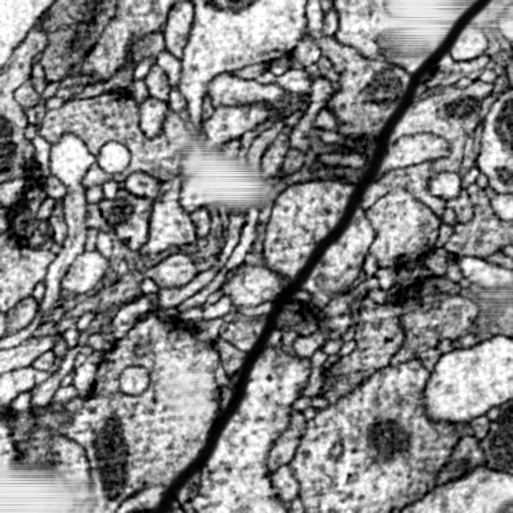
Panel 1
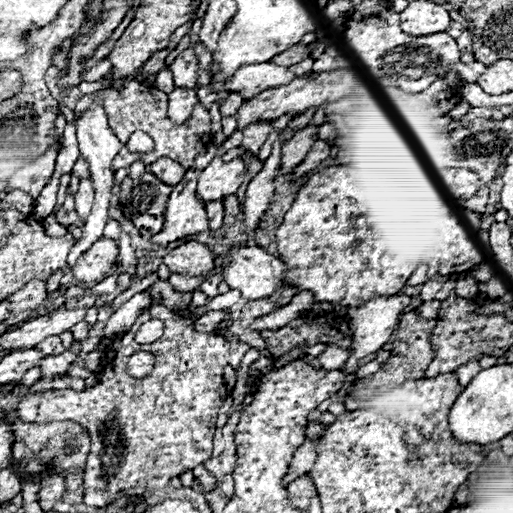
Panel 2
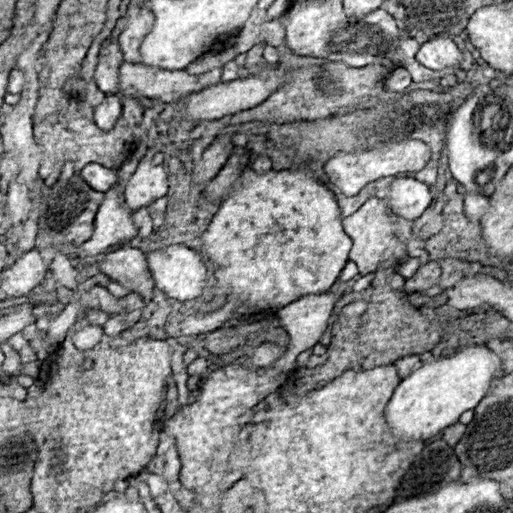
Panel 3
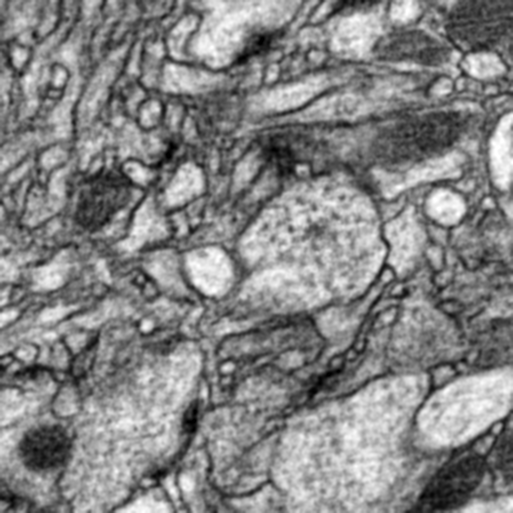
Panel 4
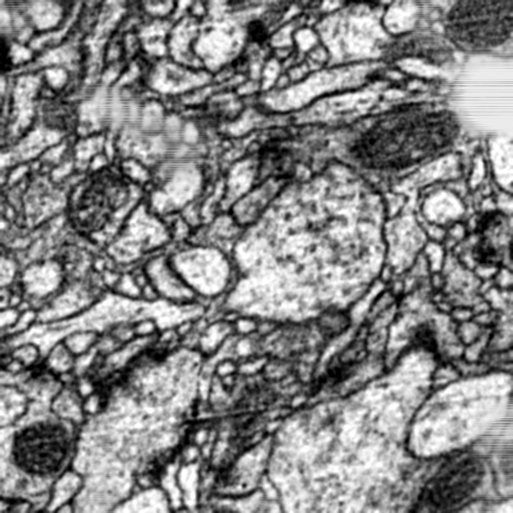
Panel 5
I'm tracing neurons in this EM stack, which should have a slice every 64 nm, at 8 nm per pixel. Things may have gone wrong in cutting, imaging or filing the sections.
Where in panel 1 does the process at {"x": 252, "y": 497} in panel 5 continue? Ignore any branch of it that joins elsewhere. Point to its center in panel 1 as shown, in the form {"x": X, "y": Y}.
{"x": 287, "y": 488}

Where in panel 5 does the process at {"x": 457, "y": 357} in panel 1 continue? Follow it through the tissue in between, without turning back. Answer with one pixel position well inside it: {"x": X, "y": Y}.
{"x": 457, "y": 416}

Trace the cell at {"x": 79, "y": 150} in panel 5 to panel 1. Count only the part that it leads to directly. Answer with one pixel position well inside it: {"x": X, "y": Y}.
{"x": 113, "y": 117}

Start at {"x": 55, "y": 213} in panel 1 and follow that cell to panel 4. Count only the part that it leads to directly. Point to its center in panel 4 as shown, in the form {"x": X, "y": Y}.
{"x": 58, "y": 183}

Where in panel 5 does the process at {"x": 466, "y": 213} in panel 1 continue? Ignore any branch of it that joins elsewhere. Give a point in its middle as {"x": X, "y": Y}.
{"x": 458, "y": 233}

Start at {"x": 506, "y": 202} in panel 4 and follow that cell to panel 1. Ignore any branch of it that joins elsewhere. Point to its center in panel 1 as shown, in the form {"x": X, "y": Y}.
{"x": 508, "y": 208}

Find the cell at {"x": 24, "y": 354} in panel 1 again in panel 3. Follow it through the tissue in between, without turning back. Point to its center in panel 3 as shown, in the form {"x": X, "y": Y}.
{"x": 1, "y": 329}

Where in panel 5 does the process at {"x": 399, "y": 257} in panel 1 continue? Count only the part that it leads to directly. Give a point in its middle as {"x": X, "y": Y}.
{"x": 404, "y": 236}

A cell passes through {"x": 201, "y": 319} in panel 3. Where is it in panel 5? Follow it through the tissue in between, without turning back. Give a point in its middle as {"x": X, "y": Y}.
{"x": 211, "y": 339}

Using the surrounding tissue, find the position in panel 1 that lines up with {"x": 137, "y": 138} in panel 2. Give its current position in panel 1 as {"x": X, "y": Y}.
{"x": 110, "y": 152}

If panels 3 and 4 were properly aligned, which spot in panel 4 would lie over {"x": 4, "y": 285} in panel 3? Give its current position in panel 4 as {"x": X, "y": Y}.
{"x": 40, "y": 279}

